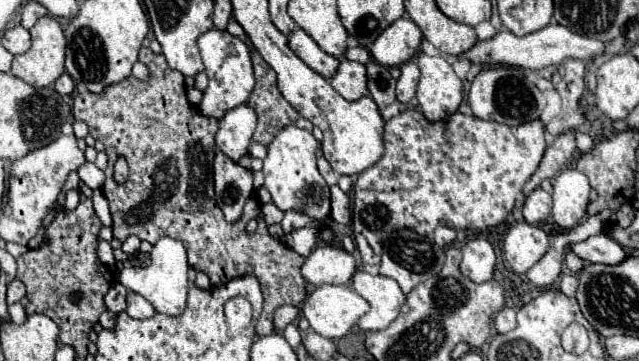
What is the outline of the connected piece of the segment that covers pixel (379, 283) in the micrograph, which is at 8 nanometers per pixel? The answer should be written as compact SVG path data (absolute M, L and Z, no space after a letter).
M356 271L352 277L352 287L370 303L370 311L358 319L358 327L362 331L380 331L398 317L404 303L404 293L394 279Z

